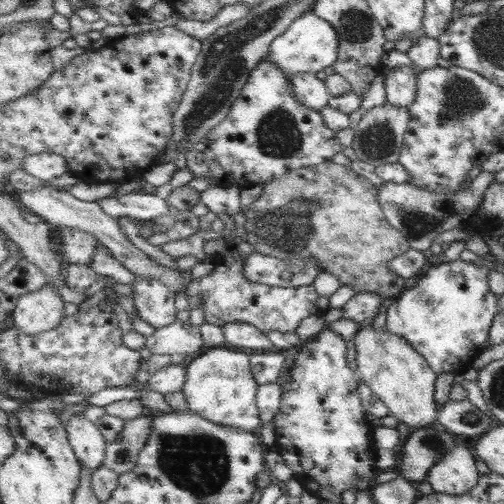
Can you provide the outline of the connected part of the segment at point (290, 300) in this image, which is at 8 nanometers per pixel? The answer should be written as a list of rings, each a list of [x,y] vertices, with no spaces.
[[[223,253],[224,263],[217,270],[201,278],[194,278],[185,294],[189,309],[203,308],[207,323],[224,326],[229,323],[247,323],[256,326],[265,334],[269,330],[296,332],[299,325],[311,315],[323,317],[330,308],[330,298],[318,293],[312,284],[297,287],[273,287],[260,282],[251,282],[244,275],[247,256]]]

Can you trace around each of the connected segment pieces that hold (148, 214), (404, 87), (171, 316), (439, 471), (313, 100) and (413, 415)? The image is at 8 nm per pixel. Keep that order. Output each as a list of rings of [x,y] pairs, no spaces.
[[[129,193],[117,197],[104,197],[97,201],[102,209],[115,219],[127,216],[131,219],[150,221],[151,218],[171,214],[168,201],[153,193]]]
[[[412,66],[391,69],[384,78],[386,104],[409,108],[416,100],[418,70]]]
[[[136,275],[132,282],[135,294],[132,296],[138,315],[155,329],[171,326],[177,321],[175,290],[163,281],[151,280]]]
[[[459,444],[459,448],[449,450],[447,455],[429,471],[425,481],[431,484],[436,492],[467,495],[478,485],[481,476],[475,464],[473,450],[469,450],[465,444]]]
[[[315,73],[294,74],[290,77],[290,82],[293,83],[299,102],[313,110],[323,110],[323,107],[329,105],[333,98],[326,82],[319,80]]]
[[[368,322],[359,324],[353,339],[359,377],[387,406],[389,416],[395,416],[410,430],[421,430],[439,418],[438,402],[434,399],[438,374],[407,339],[389,330],[378,330]]]

